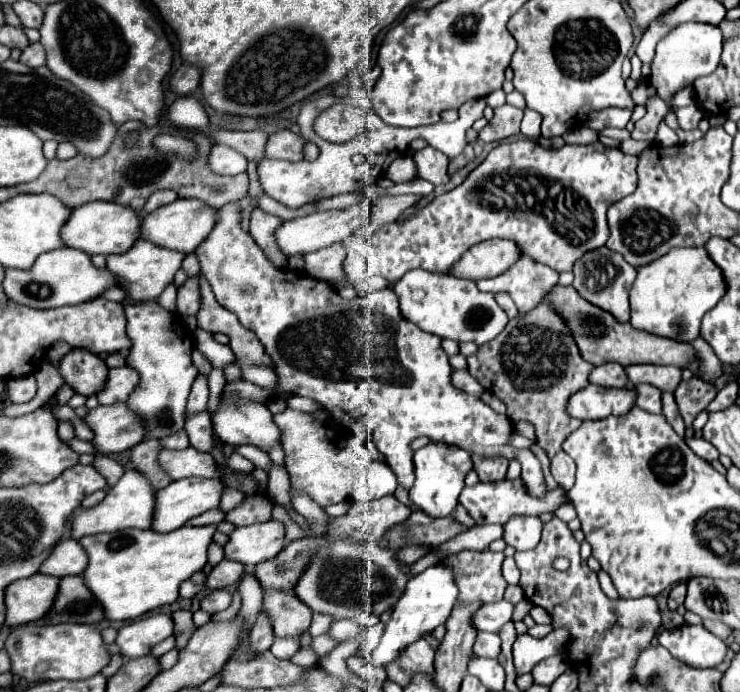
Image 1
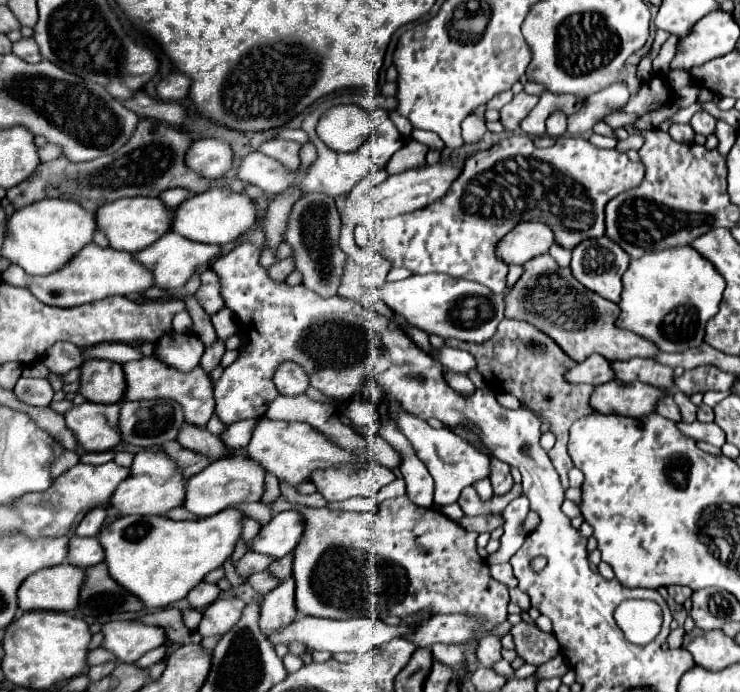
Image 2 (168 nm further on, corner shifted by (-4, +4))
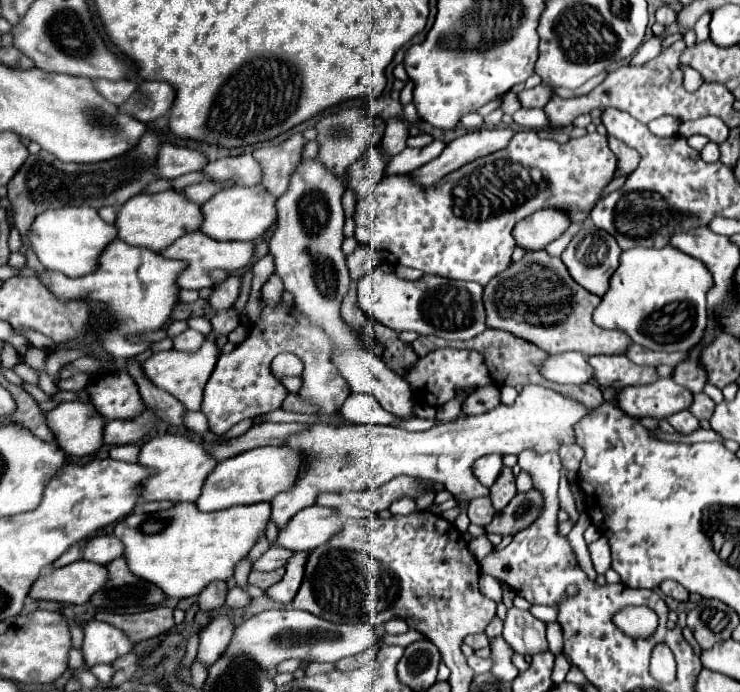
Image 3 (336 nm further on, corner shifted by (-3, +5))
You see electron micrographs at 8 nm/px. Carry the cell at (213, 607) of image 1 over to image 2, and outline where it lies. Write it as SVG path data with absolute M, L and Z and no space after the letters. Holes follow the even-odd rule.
M218 598L214 600L202 616L202 622L198 626L198 632L202 636L214 636L214 634L226 634L234 622L238 622L242 608L244 608L244 600L240 598Z

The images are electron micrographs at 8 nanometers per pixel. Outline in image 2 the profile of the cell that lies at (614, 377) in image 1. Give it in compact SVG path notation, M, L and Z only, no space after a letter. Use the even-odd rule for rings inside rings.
M592 354L588 356L584 362L580 362L578 366L574 366L568 374L566 374L568 382L584 382L584 384L592 384L592 386L600 386L604 382L614 380L614 370L610 370L610 360L602 358L600 354Z

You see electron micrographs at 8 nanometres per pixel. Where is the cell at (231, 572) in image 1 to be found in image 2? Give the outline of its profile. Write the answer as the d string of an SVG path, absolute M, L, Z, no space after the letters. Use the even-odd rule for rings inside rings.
M248 550L248 552L246 552L246 554L236 562L236 574L238 574L240 578L244 578L244 580L246 580L250 574L266 570L270 562L272 562L272 558L270 558L270 556L256 554L256 552Z

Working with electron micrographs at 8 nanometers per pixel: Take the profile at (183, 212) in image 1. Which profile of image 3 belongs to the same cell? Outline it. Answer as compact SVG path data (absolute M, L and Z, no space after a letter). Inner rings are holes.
M263 185L255 187L229 187L219 191L215 197L211 197L205 205L201 205L203 211L203 225L201 231L217 241L253 241L261 237L277 219L275 209L275 197L269 195L269 191Z

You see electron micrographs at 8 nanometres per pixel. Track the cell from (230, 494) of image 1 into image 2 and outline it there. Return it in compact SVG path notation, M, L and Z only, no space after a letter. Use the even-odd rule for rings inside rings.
M244 502L244 504L238 504L234 508L240 510L240 512L244 512L250 518L256 518L262 526L268 524L270 518L272 518L272 510L266 504L262 504L262 502Z

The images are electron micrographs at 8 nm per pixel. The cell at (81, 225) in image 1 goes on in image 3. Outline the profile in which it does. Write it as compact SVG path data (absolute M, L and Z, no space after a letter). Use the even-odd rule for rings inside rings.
M167 189L161 193L153 195L137 195L133 201L127 201L119 211L117 211L117 229L119 229L119 239L129 243L129 245L139 245L147 247L151 251L163 251L167 249L177 237L183 237L185 233L199 231L203 223L203 213L197 203L189 201L183 193Z

